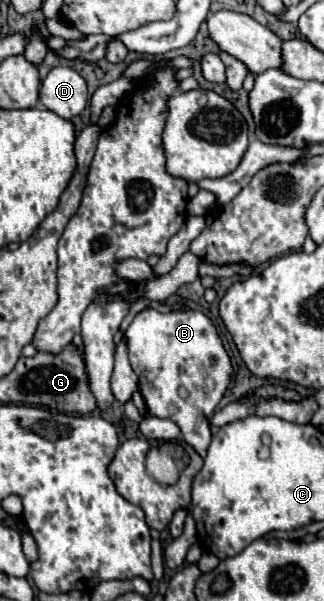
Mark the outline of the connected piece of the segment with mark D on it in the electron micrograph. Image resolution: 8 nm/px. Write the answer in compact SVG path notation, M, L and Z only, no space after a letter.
M54 67L42 81L40 101L62 119L80 115L88 103L86 81L70 67Z

